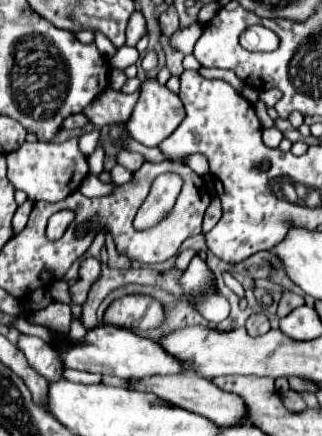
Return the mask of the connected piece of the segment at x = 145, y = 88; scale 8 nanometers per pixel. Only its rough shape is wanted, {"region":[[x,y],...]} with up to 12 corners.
{"region":[[157,78],[141,84],[127,122],[133,140],[159,146],[185,108]]}

